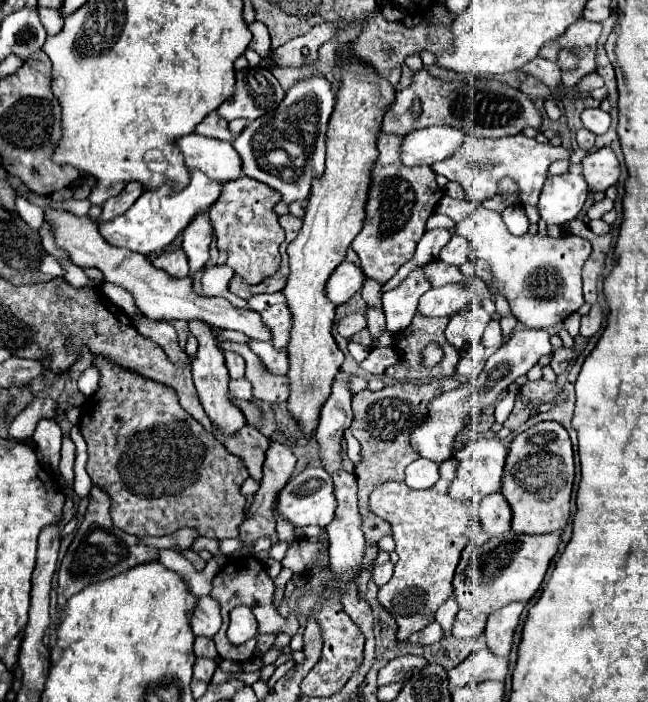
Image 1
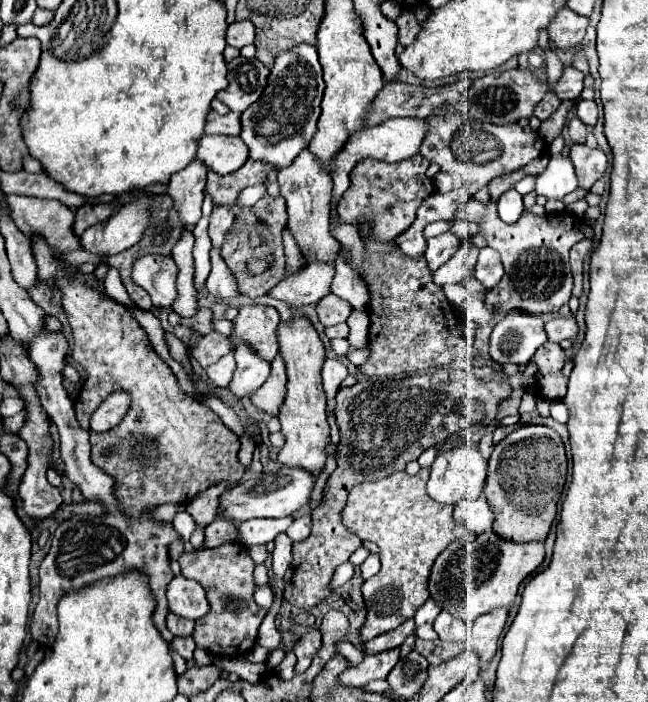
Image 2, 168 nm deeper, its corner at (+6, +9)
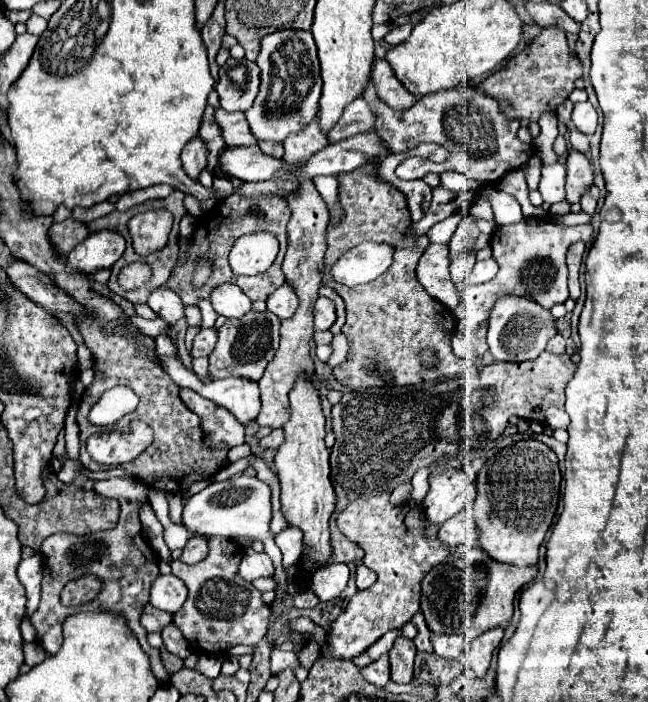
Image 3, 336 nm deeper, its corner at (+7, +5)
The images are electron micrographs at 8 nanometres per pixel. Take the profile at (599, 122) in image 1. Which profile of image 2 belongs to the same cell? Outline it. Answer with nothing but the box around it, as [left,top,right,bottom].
[575,99,597,127]

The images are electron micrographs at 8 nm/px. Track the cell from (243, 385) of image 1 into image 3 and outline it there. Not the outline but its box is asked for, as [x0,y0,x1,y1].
[192,357,210,379]

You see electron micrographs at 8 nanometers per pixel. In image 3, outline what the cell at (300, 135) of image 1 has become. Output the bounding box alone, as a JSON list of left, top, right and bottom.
[244,29,322,143]

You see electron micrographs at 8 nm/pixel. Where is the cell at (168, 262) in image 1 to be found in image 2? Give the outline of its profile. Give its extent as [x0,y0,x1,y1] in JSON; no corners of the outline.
[131,255,177,309]

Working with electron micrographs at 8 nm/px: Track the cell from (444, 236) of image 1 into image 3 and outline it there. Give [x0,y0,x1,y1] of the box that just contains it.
[426,213,462,243]

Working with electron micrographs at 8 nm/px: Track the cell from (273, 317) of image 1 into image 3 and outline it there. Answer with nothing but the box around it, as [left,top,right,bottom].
[208,311,280,381]

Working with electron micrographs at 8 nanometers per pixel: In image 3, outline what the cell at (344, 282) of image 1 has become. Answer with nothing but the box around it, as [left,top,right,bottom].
[266,283,300,321]

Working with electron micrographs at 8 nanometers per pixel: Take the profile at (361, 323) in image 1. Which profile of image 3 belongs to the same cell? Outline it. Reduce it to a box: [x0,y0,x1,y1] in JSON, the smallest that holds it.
[314,297,336,331]

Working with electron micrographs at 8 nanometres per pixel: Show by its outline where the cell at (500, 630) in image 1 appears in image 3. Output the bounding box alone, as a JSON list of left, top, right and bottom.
[464,627,504,677]

